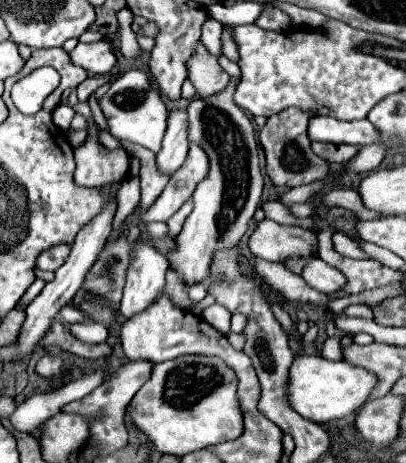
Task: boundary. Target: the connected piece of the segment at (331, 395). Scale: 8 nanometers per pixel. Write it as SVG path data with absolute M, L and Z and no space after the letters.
M303 354L295 358L291 366L291 378L287 390L289 390L289 402L295 412L313 422L327 422L357 412L369 400L375 386L377 376L369 370L363 370L361 366L353 366L347 360L329 362L319 354L315 356Z

